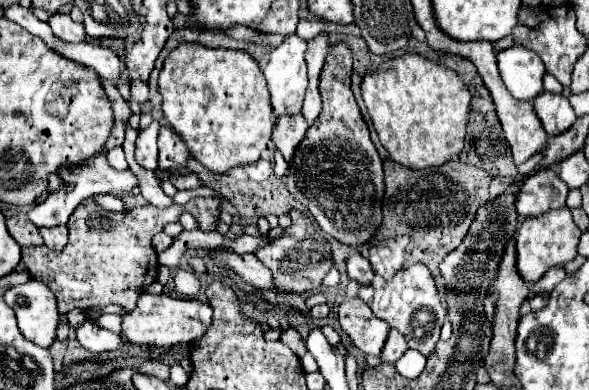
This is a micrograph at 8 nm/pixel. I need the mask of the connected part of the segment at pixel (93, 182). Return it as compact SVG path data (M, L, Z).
M115 120L108 142L105 144L104 150L92 158L88 158L86 162L82 164L76 164L76 166L68 166L68 168L60 168L58 170L58 176L62 180L62 188L50 192L44 200L40 200L30 212L28 212L28 218L38 226L60 226L60 224L66 224L70 214L76 210L76 206L86 200L88 196L96 196L96 194L126 194L130 192L132 188L136 188L136 176L130 172L130 170L124 170L124 172L118 172L114 170L110 164L108 164L107 154L108 151L114 147L122 146L125 138L125 124L126 122Z

